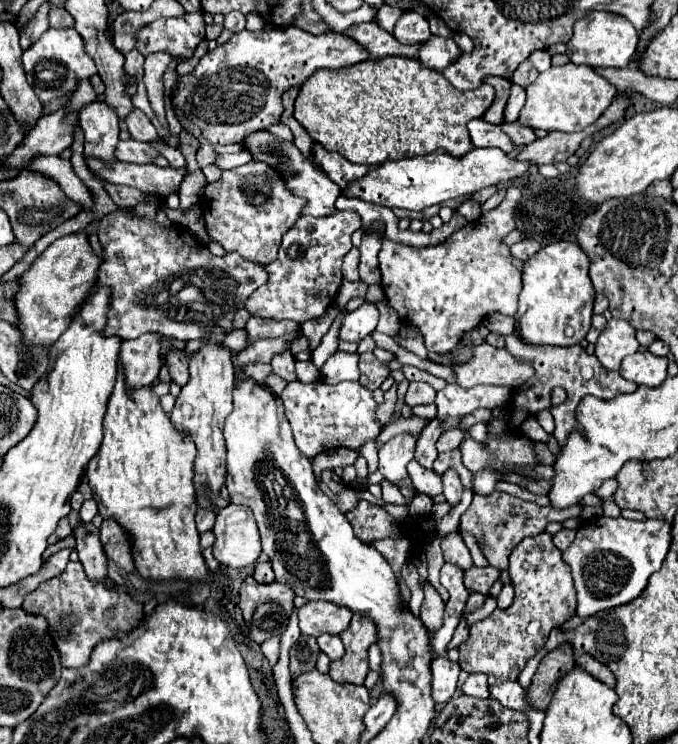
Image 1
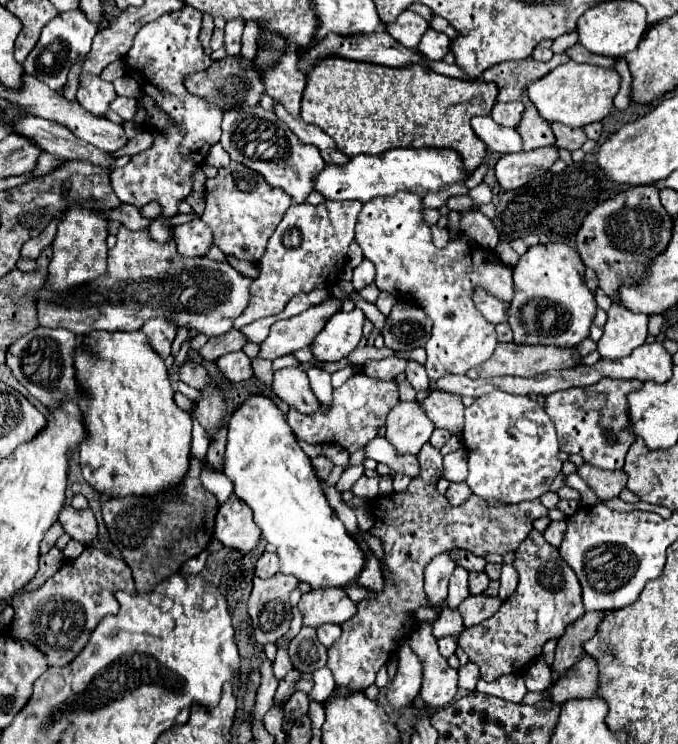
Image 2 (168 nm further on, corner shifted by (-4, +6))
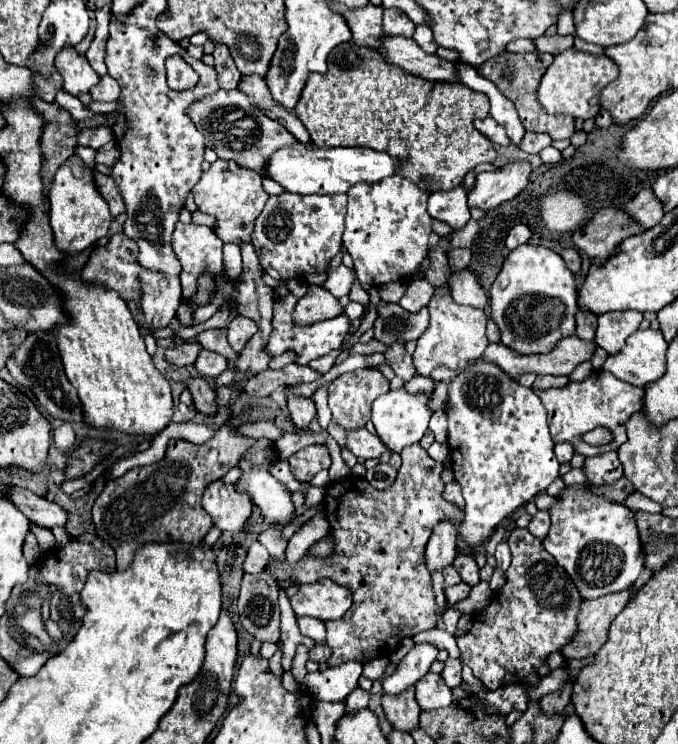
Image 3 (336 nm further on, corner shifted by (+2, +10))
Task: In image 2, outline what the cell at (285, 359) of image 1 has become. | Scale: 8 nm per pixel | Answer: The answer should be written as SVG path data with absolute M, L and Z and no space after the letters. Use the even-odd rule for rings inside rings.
M283 368L273 374L273 392L291 408L311 414L317 412L319 402L309 386L309 378L301 368Z

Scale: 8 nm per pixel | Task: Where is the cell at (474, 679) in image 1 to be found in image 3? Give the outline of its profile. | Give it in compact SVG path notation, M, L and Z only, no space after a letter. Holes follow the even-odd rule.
M449 658L447 662L445 662L445 670L441 672L443 674L443 678L445 678L445 684L449 686L449 688L455 688L455 686L459 686L463 680L461 680L461 660L459 658Z

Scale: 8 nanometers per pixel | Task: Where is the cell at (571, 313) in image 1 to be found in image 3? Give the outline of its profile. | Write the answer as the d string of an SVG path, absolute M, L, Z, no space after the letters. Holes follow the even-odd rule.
M525 244L511 250L489 296L491 318L501 330L501 342L519 354L549 352L561 338L575 334L575 314L579 310L577 280L565 260L549 248Z

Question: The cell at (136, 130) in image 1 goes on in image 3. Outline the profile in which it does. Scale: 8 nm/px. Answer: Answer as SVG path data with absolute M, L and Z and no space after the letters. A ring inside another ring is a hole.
M109 74L101 76L101 84L97 84L97 88L93 88L93 92L89 92L93 100L99 100L99 102L113 102L113 100L119 100L121 96L121 88L117 84L117 80L113 80Z

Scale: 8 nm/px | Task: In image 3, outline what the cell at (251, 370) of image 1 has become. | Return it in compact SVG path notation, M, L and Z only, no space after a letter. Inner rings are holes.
M201 350L201 356L195 362L195 368L201 376L213 376L217 378L219 374L223 374L227 370L227 358L217 354L217 352L209 352L209 350Z

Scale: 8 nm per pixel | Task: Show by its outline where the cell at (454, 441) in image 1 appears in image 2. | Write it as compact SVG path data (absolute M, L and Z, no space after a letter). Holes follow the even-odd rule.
M437 428L437 430L431 434L429 444L431 444L433 448L437 448L437 450L439 450L439 448L443 448L443 446L445 446L445 442L447 442L449 438L451 438L451 432L449 432L449 430L439 430L439 428Z

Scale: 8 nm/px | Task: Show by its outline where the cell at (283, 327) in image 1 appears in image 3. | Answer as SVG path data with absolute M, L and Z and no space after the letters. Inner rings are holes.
M189 342L189 344L181 344L181 346L173 346L165 352L165 358L177 366L187 366L191 368L199 356L199 352L203 350L203 346L199 342Z

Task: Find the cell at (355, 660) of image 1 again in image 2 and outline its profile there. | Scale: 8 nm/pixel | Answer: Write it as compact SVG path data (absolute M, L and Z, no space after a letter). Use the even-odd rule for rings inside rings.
M429 442L421 448L421 452L417 454L421 472L419 476L415 476L411 480L411 484L407 486L407 490L403 492L393 492L389 496L375 496L369 502L369 510L373 516L373 526L371 526L371 536L379 538L383 542L383 560L381 560L381 570L387 570L387 574L383 574L385 586L381 592L373 592L373 598L361 600L357 604L357 614L341 624L341 638L333 644L333 648L329 650L329 660L327 666L331 668L335 682L339 686L347 686L353 690L371 686L375 682L375 674L381 666L385 666L389 662L389 658L397 652L401 640L405 638L407 630L411 632L417 624L417 608L421 606L431 606L427 604L427 596L423 590L423 570L425 566L431 562L433 556L441 554L441 552L449 552L451 549L460 548L473 552L475 556L487 556L487 554L505 554L505 552L513 552L517 550L517 546L521 544L523 538L527 538L527 534L533 530L533 522L541 516L547 516L547 508L539 502L539 500L531 500L531 502L523 502L523 504L511 504L511 506L487 506L485 500L479 500L479 496L471 496L463 506L453 508L447 500L445 494L439 494L435 484L439 480L439 476L443 474L443 456L439 450L435 450Z

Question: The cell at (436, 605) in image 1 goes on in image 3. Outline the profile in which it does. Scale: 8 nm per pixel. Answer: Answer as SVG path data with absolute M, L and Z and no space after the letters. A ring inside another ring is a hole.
M437 524L433 528L433 536L429 538L429 544L425 548L425 566L429 572L439 572L445 566L453 564L455 558L455 538L457 532L451 524Z

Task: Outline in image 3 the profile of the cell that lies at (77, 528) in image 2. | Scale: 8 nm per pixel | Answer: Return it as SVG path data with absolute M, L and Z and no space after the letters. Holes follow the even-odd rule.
M13 484L11 488L11 496L13 496L13 502L25 512L25 516L33 520L33 524L49 528L49 530L67 524L67 518L69 518L67 510L55 502L49 502L47 498L37 496L17 484Z

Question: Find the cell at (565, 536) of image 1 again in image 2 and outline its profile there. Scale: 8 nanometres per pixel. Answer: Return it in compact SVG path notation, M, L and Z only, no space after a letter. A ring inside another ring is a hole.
M561 520L561 522L551 522L551 524L545 528L543 536L545 536L545 540L547 540L551 546L557 548L557 546L561 544L563 536L565 536L565 522L563 522L563 520Z

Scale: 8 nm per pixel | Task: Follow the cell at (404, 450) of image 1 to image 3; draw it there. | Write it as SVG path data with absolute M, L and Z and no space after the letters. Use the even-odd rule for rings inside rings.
M389 390L385 396L381 396L381 404L377 398L377 408L373 404L371 422L375 424L377 436L387 444L391 452L401 452L405 446L411 446L423 438L427 432L427 424L431 418L431 410L427 408L427 394L409 394L407 390Z

